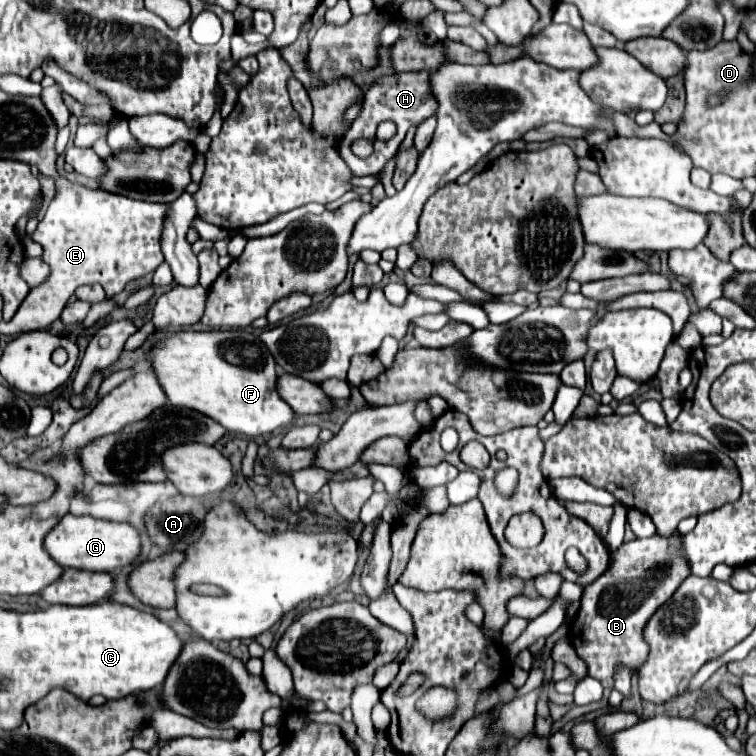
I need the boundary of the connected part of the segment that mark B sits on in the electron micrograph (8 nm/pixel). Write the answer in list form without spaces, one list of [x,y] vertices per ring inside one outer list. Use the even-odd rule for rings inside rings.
[[[674,532],[666,542],[656,534],[646,540],[626,542],[612,552],[614,566],[586,586],[580,610],[568,626],[568,640],[586,662],[588,676],[596,678],[608,690],[614,688],[618,666],[626,666],[636,672],[646,662],[650,648],[644,640],[644,628],[650,616],[670,600],[688,576],[686,562],[678,562],[678,550],[670,546],[674,538],[678,538],[678,532]]]

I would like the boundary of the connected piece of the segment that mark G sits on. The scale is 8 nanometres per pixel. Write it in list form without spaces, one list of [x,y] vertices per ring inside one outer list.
[[[66,514],[58,526],[46,536],[46,550],[50,550],[50,556],[64,568],[76,568],[76,570],[98,570],[98,572],[118,572],[124,566],[132,566],[138,556],[142,554],[142,542],[140,534],[130,524],[120,522],[106,522],[96,520],[88,514],[76,516]]]

